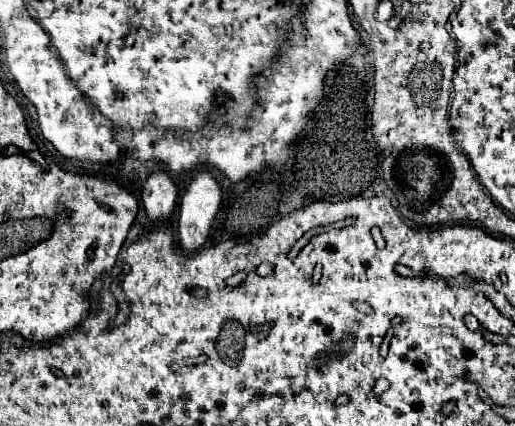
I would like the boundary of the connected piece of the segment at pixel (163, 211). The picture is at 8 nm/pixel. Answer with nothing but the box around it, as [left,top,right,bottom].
[142,171,176,221]

